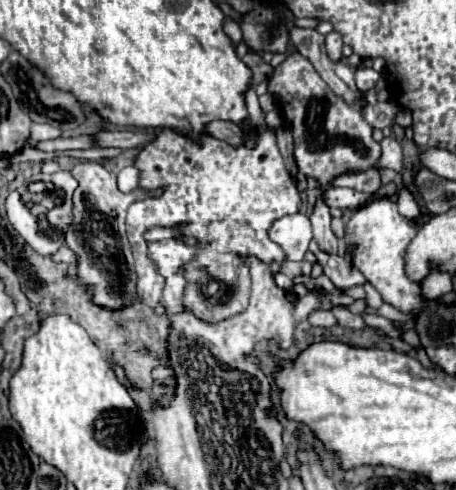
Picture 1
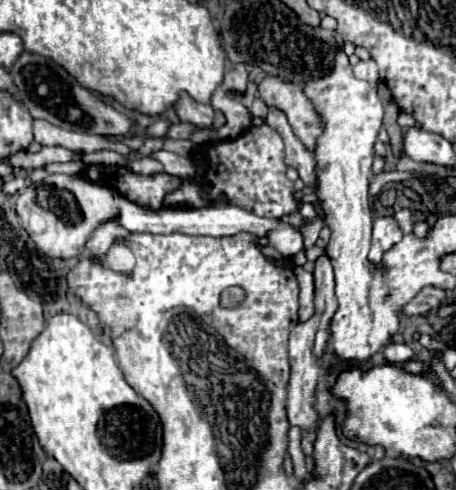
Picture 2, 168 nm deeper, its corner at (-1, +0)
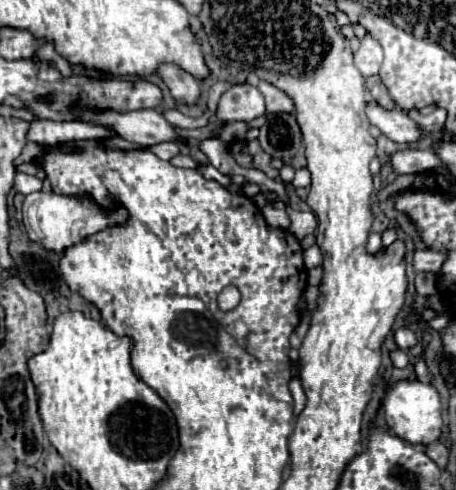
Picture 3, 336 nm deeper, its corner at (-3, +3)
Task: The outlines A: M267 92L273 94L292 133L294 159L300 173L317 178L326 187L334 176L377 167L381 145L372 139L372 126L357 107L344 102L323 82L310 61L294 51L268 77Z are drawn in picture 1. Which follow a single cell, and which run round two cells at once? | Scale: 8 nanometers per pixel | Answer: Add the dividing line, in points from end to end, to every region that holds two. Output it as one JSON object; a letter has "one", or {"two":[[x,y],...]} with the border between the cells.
{"A":"one"}

